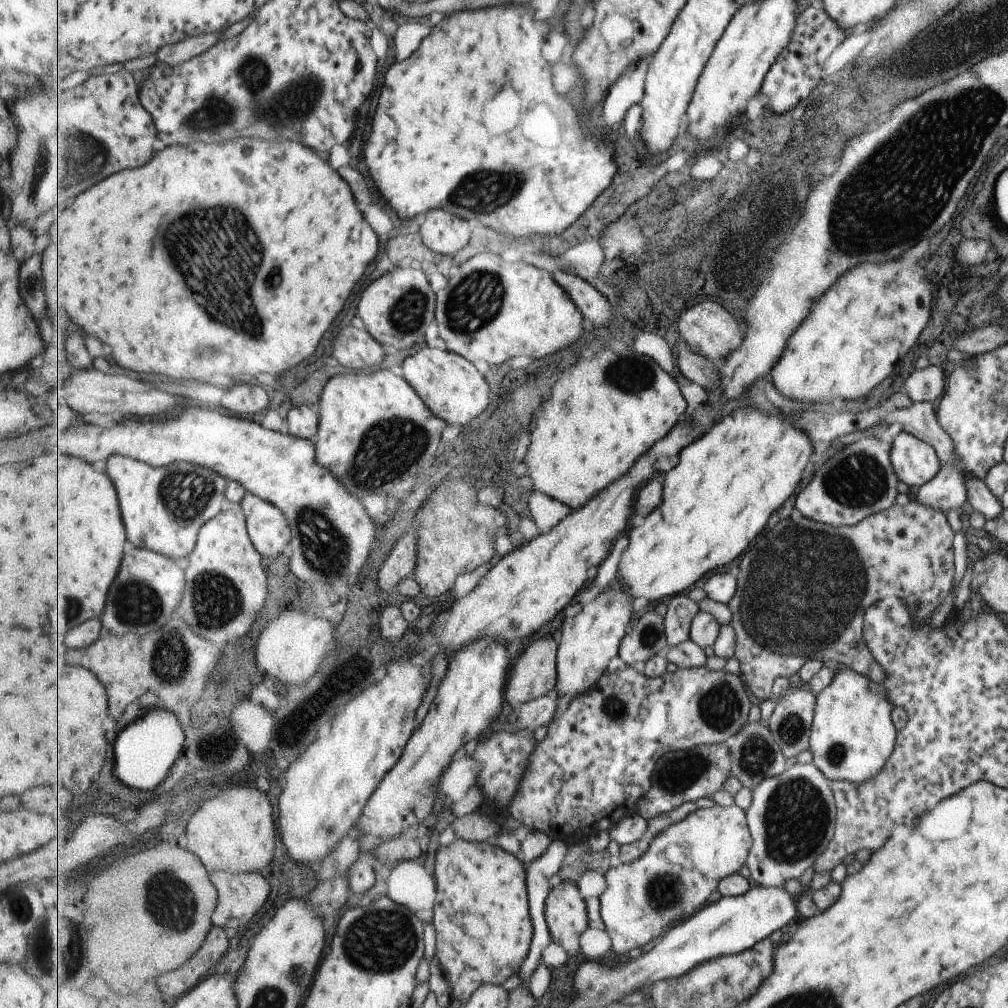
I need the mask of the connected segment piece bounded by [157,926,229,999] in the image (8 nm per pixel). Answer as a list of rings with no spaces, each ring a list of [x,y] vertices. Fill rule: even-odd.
[[[213,926],[198,953],[177,970],[165,973],[157,978],[158,988],[162,994],[179,999],[191,988],[201,984],[201,980],[213,972],[211,968],[229,951],[229,938],[224,928]]]

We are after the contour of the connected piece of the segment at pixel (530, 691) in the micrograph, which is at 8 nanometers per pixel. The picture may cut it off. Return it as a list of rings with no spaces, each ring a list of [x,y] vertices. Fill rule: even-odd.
[[[553,638],[537,640],[524,649],[516,659],[511,678],[507,681],[507,692],[504,698],[512,706],[515,702],[526,704],[549,694],[558,682],[558,646]]]

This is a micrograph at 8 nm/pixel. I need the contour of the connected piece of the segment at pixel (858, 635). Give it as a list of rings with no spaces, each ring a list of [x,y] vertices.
[[[915,500],[902,506],[893,503],[888,509],[849,526],[834,527],[809,519],[809,528],[803,528],[793,516],[787,516],[773,530],[765,532],[769,534],[765,540],[751,542],[741,560],[741,572],[736,572],[737,594],[728,605],[732,610],[731,623],[737,633],[735,655],[754,700],[773,698],[773,680],[799,673],[808,659],[822,663],[833,660],[841,667],[845,664],[849,670],[865,675],[872,682],[883,682],[885,672],[866,646],[865,612],[875,601],[893,594],[907,604],[917,604],[912,615],[914,625],[927,621],[951,590],[951,539],[955,529],[942,512],[924,507]]]

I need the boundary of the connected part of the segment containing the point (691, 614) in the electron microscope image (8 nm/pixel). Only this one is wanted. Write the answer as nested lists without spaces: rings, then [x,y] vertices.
[[[687,594],[677,595],[669,600],[665,616],[667,649],[675,648],[690,639],[692,622],[699,611],[699,604]]]

